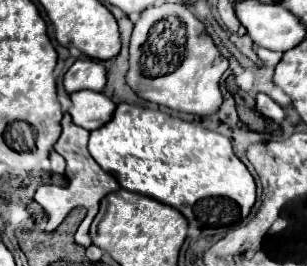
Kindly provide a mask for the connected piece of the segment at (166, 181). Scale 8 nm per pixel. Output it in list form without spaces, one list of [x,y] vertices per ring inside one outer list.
[[[117,104],[113,118],[105,126],[91,132],[89,152],[93,160],[119,182],[121,188],[177,208],[189,220],[191,228],[197,228],[209,236],[227,234],[229,230],[239,226],[239,220],[245,220],[249,216],[257,198],[253,176],[233,154],[231,142],[225,136],[159,109]]]

